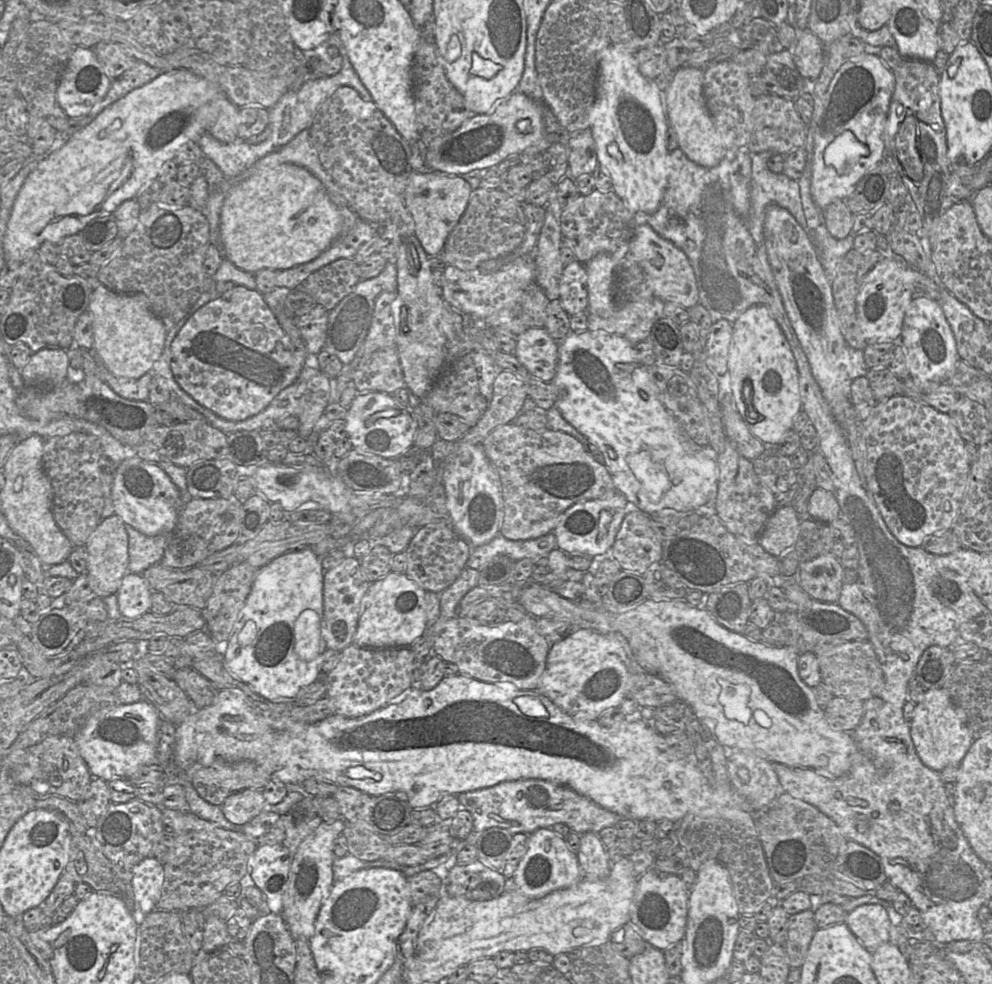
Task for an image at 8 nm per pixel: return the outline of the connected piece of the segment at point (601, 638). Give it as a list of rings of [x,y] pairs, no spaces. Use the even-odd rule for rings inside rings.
[[[577,627],[568,637],[550,647],[539,691],[568,715],[581,720],[597,720],[603,711],[619,707],[628,692],[634,654],[619,633],[603,634]]]

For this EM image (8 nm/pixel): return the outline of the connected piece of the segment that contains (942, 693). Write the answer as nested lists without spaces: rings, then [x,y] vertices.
[[[947,688],[927,689],[910,721],[911,736],[922,762],[941,772],[949,765],[961,764],[975,740],[965,711],[952,699]]]

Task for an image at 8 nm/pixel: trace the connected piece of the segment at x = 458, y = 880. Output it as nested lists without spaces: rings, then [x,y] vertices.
[[[481,860],[467,865],[456,864],[448,876],[447,893],[451,897],[463,897],[485,901],[500,897],[506,892],[506,878]]]

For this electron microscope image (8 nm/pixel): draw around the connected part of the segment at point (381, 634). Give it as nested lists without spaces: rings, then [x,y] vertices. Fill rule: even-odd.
[[[390,571],[370,583],[361,602],[360,617],[352,643],[372,649],[410,647],[427,632],[425,594],[426,591],[405,573]]]

